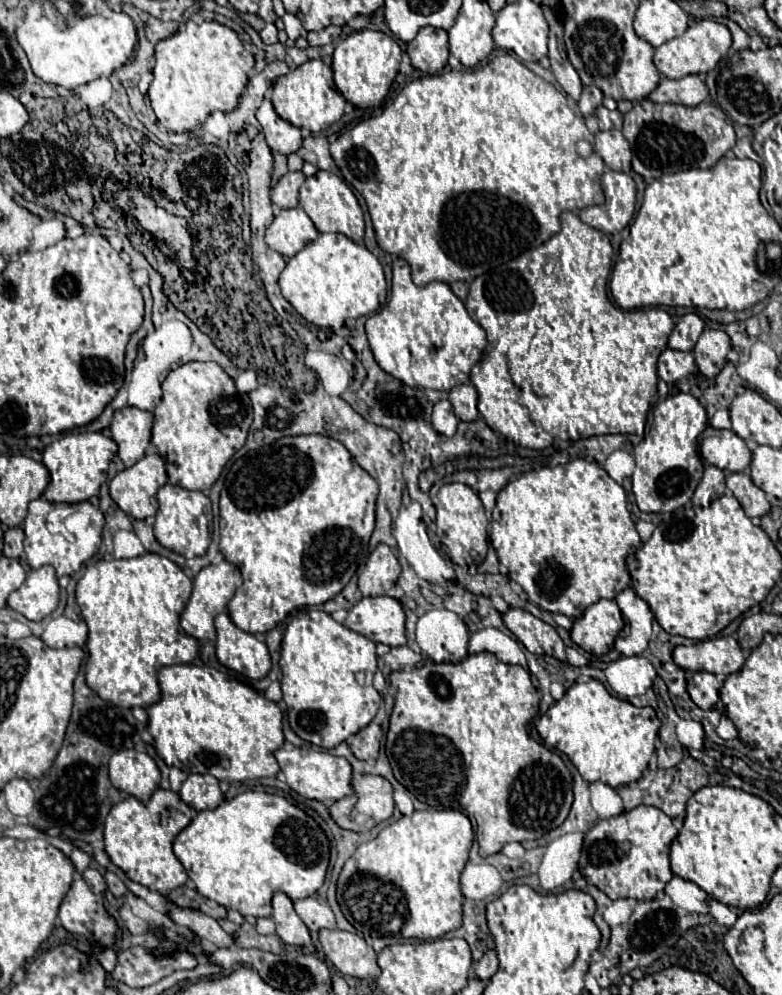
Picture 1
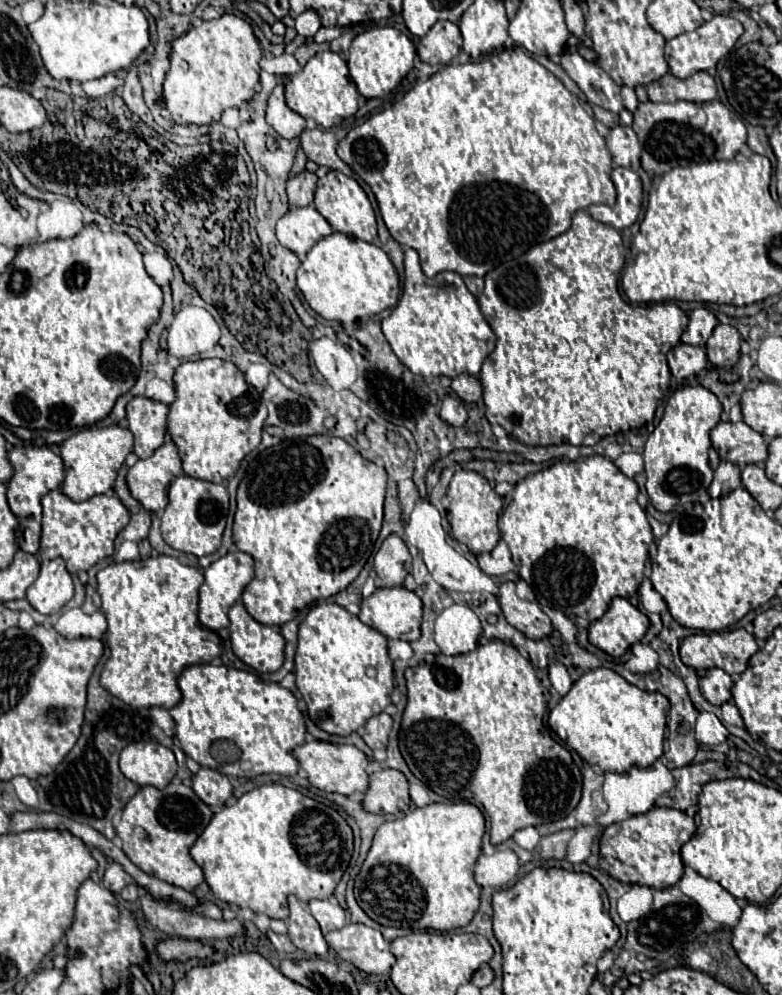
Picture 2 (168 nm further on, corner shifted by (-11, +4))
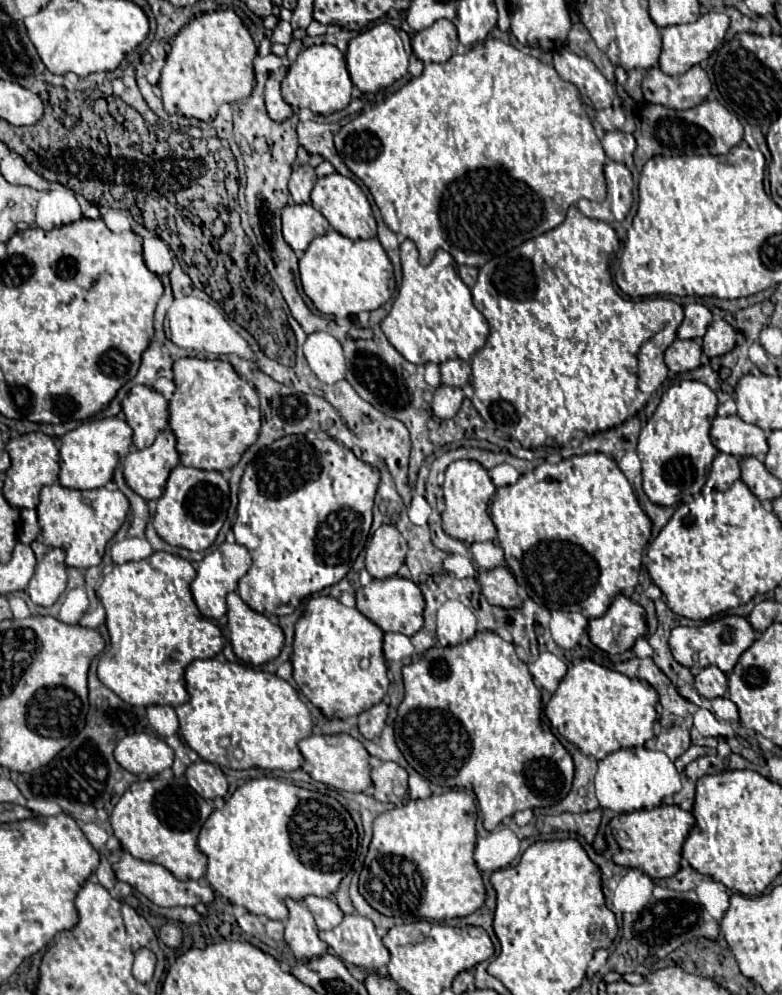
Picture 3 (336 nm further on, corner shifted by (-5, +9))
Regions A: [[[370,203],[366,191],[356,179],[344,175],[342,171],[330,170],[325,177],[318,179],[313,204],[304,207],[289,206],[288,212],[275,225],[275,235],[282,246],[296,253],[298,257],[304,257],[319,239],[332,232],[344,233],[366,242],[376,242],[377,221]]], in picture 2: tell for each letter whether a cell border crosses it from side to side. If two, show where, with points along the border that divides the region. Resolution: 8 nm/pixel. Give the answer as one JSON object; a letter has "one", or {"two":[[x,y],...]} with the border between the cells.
{"A":{"two":[[312,205],[323,218],[333,231]]}}

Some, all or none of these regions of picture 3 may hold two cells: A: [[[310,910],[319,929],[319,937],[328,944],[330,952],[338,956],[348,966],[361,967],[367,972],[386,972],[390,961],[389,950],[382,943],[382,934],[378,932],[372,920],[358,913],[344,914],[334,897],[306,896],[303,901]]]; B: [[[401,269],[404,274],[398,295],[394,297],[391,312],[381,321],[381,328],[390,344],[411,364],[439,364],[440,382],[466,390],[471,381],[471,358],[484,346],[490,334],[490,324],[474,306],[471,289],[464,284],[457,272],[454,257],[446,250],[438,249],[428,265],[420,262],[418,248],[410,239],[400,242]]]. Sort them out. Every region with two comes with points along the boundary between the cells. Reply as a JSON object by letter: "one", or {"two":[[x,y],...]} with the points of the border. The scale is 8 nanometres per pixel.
{"A":{"two":[[344,914],[334,927],[319,931]]},"B":{"two":[[469,362],[460,357],[454,357],[446,359],[439,364]]}}

